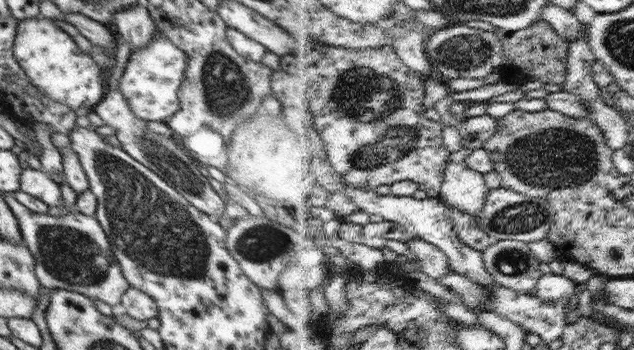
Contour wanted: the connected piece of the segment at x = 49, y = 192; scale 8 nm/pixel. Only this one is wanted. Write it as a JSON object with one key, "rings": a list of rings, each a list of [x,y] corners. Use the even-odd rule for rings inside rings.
{"rings":[[[30,167],[23,169],[20,179],[20,190],[44,200],[54,212],[66,216],[76,212],[76,208],[69,209],[61,203],[61,184],[49,178],[46,172],[41,172]]]}

